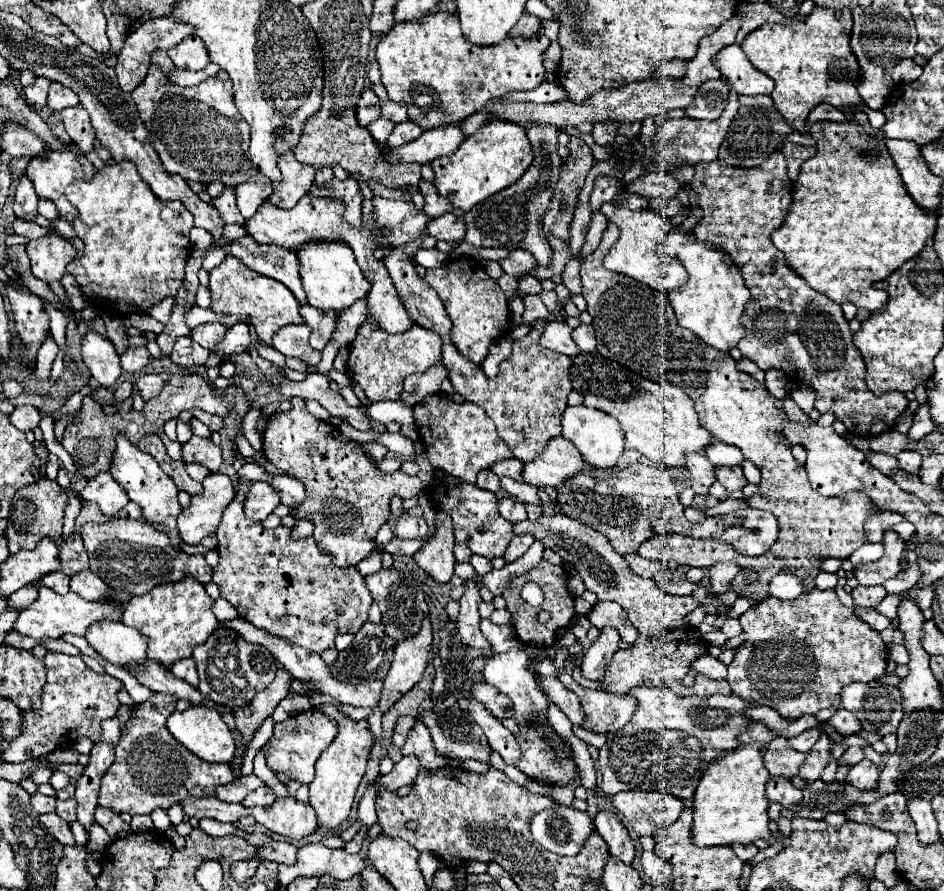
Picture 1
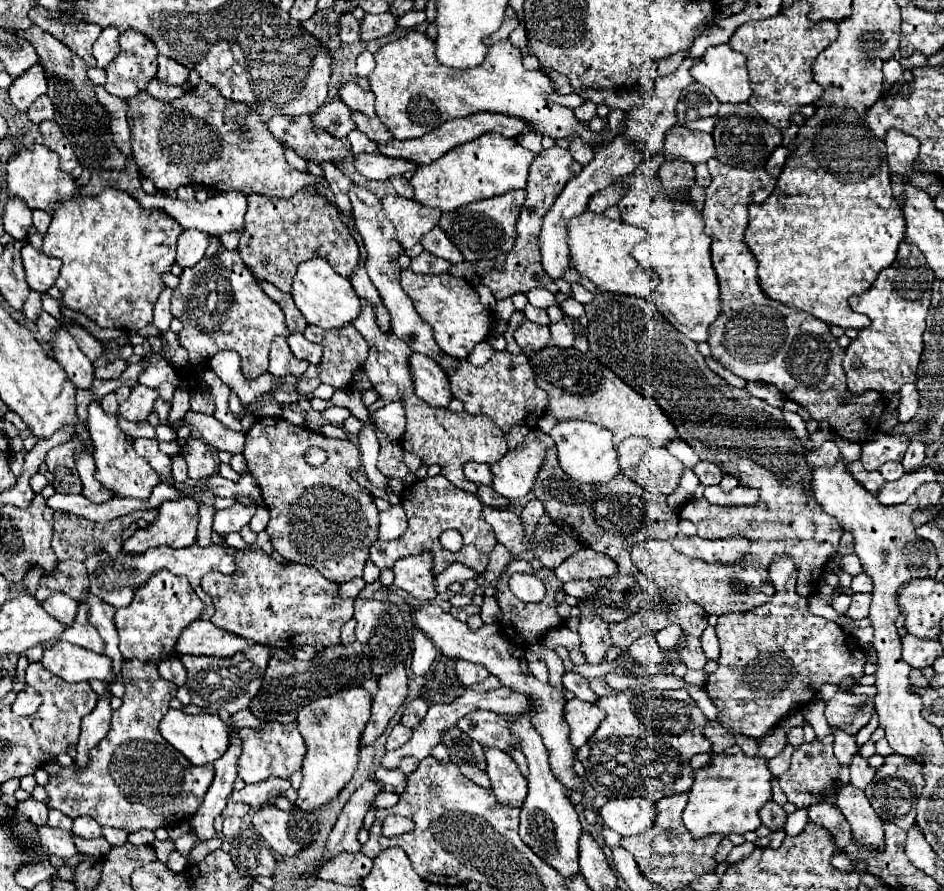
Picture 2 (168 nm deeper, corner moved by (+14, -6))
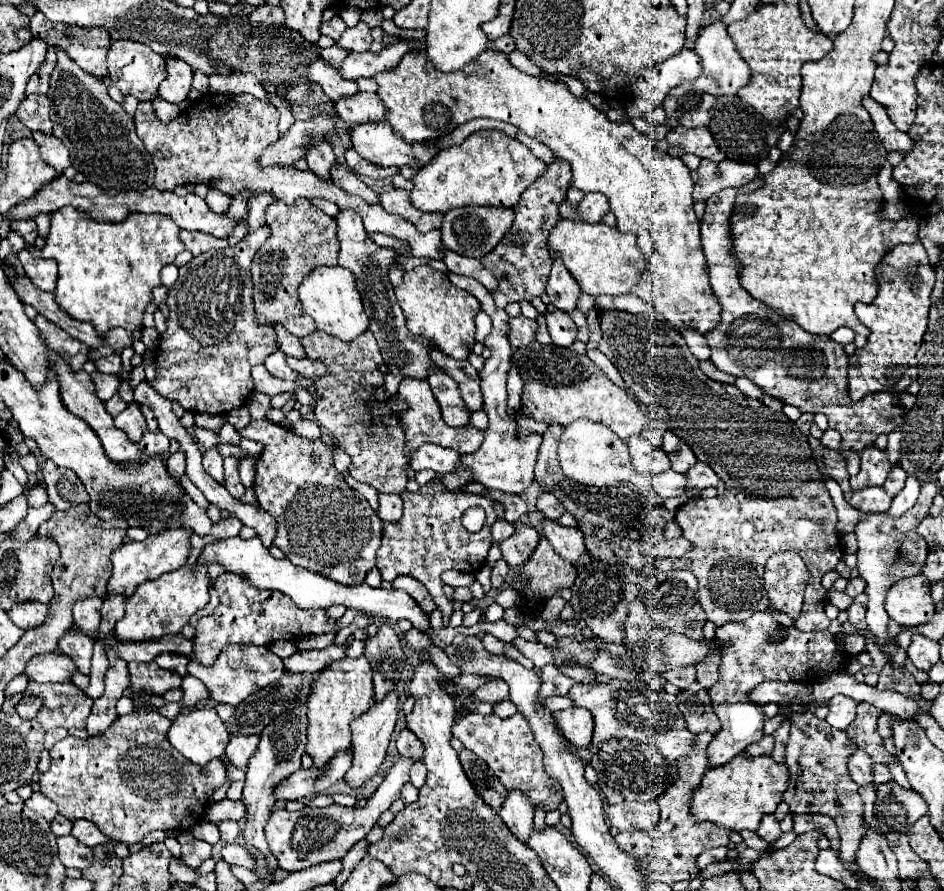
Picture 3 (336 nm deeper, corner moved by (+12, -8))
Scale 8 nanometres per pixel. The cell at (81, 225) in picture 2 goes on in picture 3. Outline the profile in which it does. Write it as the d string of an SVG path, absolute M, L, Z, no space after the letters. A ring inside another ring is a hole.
M64 206L52 214L52 228L46 236L46 246L42 248L42 258L54 258L58 262L58 286L54 290L56 302L72 318L94 324L96 332L102 336L106 330L122 326L130 332L142 330L142 316L152 302L152 290L160 286L160 270L174 262L174 258L184 250L180 240L180 228L162 214L138 214L130 212L122 222L98 222L86 212L72 206Z

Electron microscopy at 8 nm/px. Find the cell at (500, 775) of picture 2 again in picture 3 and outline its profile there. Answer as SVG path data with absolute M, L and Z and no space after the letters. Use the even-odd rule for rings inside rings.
M508 790L508 796L502 804L500 818L512 830L512 834L526 842L528 834L532 832L532 818L534 818L534 804L532 800L522 794L520 790Z

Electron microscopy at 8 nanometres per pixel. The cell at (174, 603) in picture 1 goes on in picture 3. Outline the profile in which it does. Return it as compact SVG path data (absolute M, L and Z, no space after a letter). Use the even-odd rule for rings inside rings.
M228 516L228 518L222 518L220 522L216 522L212 526L210 534L206 534L206 536L194 534L194 536L191 536L190 544L192 550L182 568L140 584L136 588L136 592L130 596L130 600L126 602L124 618L116 622L118 640L122 640L122 642L150 642L150 640L160 640L162 636L180 634L182 628L188 624L190 616L200 612L208 604L210 578L208 578L207 569L203 566L198 566L198 556L206 544L212 544L214 540L224 540L224 538L230 538L230 536L238 536L242 526L244 524L236 516Z

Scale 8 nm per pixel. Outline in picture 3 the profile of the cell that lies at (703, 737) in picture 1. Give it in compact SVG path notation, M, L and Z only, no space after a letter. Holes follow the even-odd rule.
M610 680L608 684L574 684L568 696L594 716L594 736L590 742L590 766L598 774L598 782L618 790L624 800L656 800L674 780L678 780L678 758L694 750L694 734L688 732L686 720L678 710L678 700L664 690L652 690L644 682Z

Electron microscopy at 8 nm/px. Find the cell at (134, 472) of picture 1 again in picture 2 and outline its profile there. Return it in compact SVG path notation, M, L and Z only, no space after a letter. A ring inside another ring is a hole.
M90 402L88 406L88 430L90 438L94 444L94 460L96 460L96 478L102 486L112 490L120 498L138 498L138 500L148 500L150 492L156 484L160 484L160 476L152 470L152 466L136 454L132 448L132 440L120 430L118 418L106 414L100 408L100 402Z

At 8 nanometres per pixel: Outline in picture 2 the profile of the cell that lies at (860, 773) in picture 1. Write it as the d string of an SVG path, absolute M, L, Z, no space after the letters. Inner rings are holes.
M852 784L842 786L838 794L838 808L852 828L852 840L860 846L870 846L872 850L884 850L884 828L882 820L872 810L866 794Z

